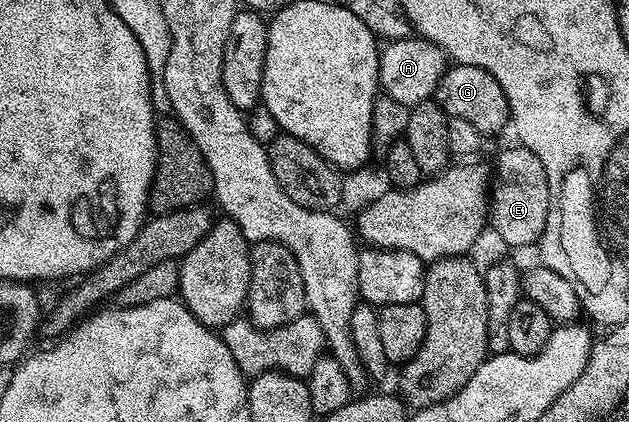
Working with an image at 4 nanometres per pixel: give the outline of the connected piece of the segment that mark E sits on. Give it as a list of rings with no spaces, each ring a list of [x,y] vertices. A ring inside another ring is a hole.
[[[514,144],[499,154],[499,183],[494,183],[489,194],[489,226],[507,246],[531,246],[543,234],[547,226],[547,217],[553,214],[553,186],[547,181],[547,173],[541,160],[529,148]]]

